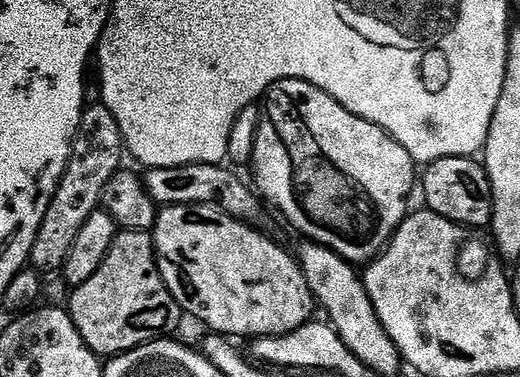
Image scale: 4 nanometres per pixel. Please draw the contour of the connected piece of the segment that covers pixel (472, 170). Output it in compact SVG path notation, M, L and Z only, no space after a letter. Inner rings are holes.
M443 157L437 161L427 162L422 169L422 185L424 181L424 201L429 210L456 225L465 226L473 231L480 231L492 224L492 196L490 195L490 179L486 175L483 164L471 157Z

